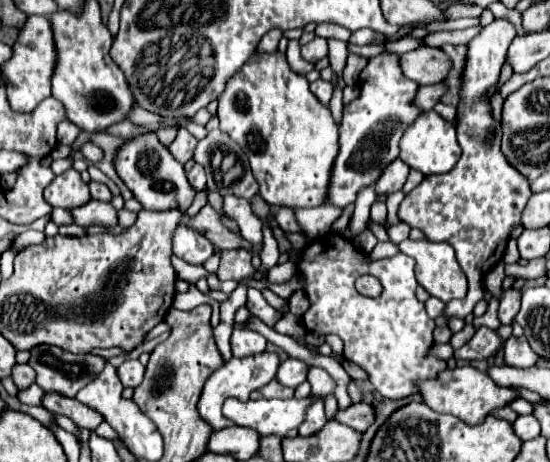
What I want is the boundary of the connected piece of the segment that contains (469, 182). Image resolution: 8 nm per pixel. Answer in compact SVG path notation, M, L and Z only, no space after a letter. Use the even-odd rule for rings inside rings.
M495 19L491 25L483 27L475 39L469 41L461 105L457 109L457 141L463 149L463 155L449 173L425 177L415 191L405 195L397 209L399 221L421 229L429 241L447 241L457 251L459 265L469 279L469 291L465 299L447 303L445 317L435 319L439 327L447 325L449 317L465 319L477 301L483 299L485 291L481 289L481 279L495 263L501 261L511 229L521 223L521 211L531 197L527 179L523 179L523 175L519 175L519 171L515 171L499 151L501 129L491 115L489 99L485 95L485 91L499 79L501 65L513 39L513 23L507 19Z

